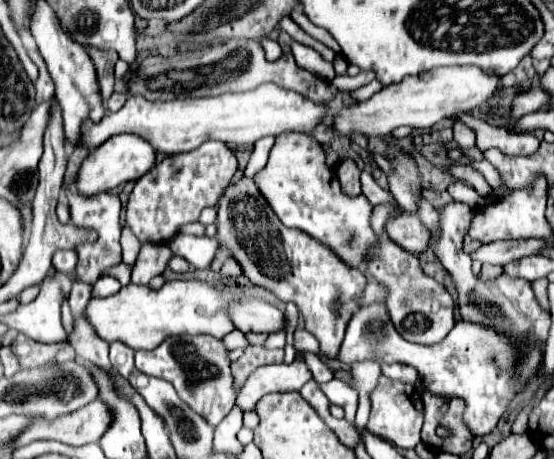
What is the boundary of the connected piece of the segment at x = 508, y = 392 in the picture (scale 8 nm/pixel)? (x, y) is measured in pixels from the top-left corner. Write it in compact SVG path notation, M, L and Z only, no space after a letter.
M372 302L372 304L360 306L352 314L352 320L348 322L348 328L346 328L346 338L344 338L342 348L340 348L340 360L344 364L354 364L354 362L364 362L364 360L374 360L378 364L394 364L394 362L398 362L398 364L408 364L408 366L416 368L424 390L430 390L434 396L440 396L444 400L462 398L466 402L466 406L468 406L468 422L466 422L468 428L476 436L486 436L486 434L490 434L494 430L496 422L506 412L508 402L514 398L514 394L522 390L522 386L516 386L516 372L512 370L512 366L516 364L520 352L522 350L516 350L512 346L512 342L508 338L504 338L504 334L498 334L498 332L494 332L490 328L484 328L480 324L470 324L470 322L464 322L464 320L460 320L450 330L450 334L438 344L432 344L432 346L412 344L412 342L404 340L396 332L396 328L394 328L394 324L390 320L386 304L384 302Z

